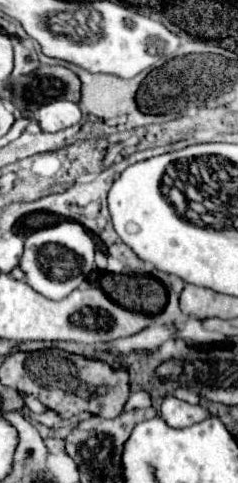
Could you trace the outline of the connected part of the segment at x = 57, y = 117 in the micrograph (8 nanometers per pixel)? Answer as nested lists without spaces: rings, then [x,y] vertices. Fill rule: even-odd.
[[[53,101],[37,111],[37,121],[43,131],[61,131],[81,121],[81,111],[77,103]]]

